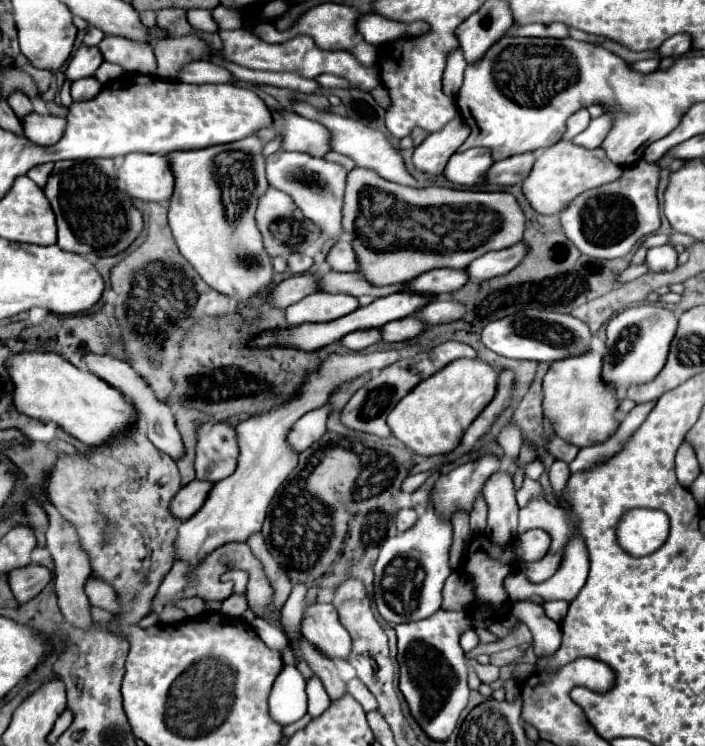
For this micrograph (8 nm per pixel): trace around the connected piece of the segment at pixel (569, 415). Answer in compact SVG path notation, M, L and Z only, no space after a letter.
M595 351L583 353L579 357L569 357L551 363L543 379L543 419L549 431L577 447L591 447L591 443L601 443L613 435L619 427L619 399L601 379L601 355Z

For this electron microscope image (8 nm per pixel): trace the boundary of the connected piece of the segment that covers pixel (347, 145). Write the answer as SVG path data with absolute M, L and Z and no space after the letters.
M293 103L293 109L297 115L303 115L307 119L319 121L321 125L325 125L331 131L331 149L347 155L355 161L357 167L365 167L365 169L373 169L377 175L383 175L383 179L399 183L399 185L409 185L409 187L417 187L417 179L411 177L411 173L405 169L403 157L401 153L385 139L385 135L377 129L371 129L367 125L363 125L361 121L353 121L335 113L327 113L327 111L317 111L315 107L307 105L307 103Z

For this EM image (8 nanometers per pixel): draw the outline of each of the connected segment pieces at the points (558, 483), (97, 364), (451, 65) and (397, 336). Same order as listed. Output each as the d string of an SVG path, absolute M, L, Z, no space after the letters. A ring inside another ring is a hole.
M555 461L553 467L549 469L549 479L551 479L551 485L553 485L557 497L559 497L559 505L561 505L563 509L567 509L567 511L569 511L569 507L567 507L565 501L561 499L561 491L563 491L563 487L565 487L569 475L571 475L571 471L569 471L569 467L567 467L565 461Z
M91 353L85 355L83 363L85 363L87 369L93 371L97 377L101 377L103 381L107 381L111 387L119 389L119 391L137 407L137 411L139 411L139 415L141 415L141 421L145 423L145 433L149 435L149 441L151 441L157 449L165 451L165 453L171 455L173 459L177 459L177 457L183 455L183 441L181 441L181 435L179 435L179 431L177 431L177 427L175 427L175 419L173 419L171 407L167 407L163 401L159 401L159 399L155 397L155 393L149 389L149 383L147 383L141 375L137 375L137 371L135 371L129 363L119 361L119 359L113 359L113 357L109 357L109 355L91 355Z
M461 48L449 54L447 65L443 74L443 92L448 96L456 96L464 78L467 63ZM460 85L460 86L457 86Z
M411 315L405 319L397 319L393 323L385 323L385 327L379 327L379 331L381 331L383 341L407 341L407 339L413 339L415 335L419 335L423 331L423 327L425 325Z

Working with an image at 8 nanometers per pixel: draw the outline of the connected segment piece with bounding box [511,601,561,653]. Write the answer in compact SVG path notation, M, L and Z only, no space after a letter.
M517 601L511 605L511 615L525 623L533 633L535 653L553 653L561 645L561 627L557 621L549 619L541 605L531 601Z

